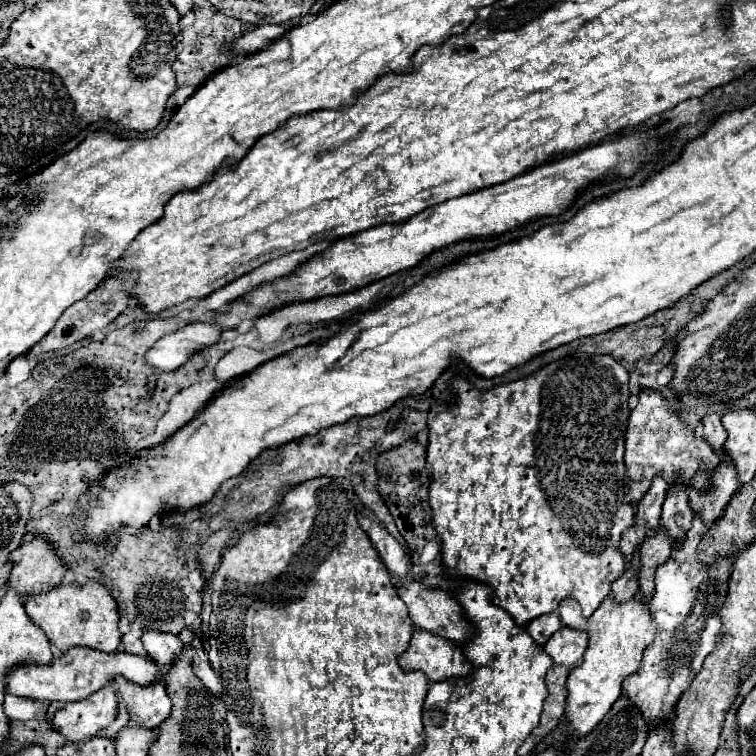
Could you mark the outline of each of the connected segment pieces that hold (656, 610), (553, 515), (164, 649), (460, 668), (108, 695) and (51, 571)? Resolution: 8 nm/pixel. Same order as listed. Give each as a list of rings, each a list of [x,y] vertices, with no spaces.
[[[694,517],[692,529],[686,533],[686,539],[678,547],[674,547],[674,553],[668,559],[668,563],[658,567],[658,571],[656,571],[656,591],[654,591],[654,597],[650,601],[652,619],[656,623],[656,637],[654,637],[652,647],[644,653],[644,659],[642,659],[642,665],[638,667],[638,671],[628,675],[622,683],[624,695],[642,713],[648,729],[654,729],[652,721],[670,721],[674,717],[674,707],[678,703],[678,697],[682,697],[682,693],[690,687],[692,677],[696,677],[698,669],[702,669],[704,659],[714,649],[716,639],[720,635],[720,615],[718,615],[718,611],[722,609],[722,605],[726,601],[726,595],[728,595],[728,579],[730,579],[730,571],[732,571],[732,557],[722,557],[710,567],[702,565],[696,559],[698,557],[696,547],[700,543],[702,529],[704,529],[702,519]]]
[[[554,361],[528,379],[506,383],[492,387],[488,391],[476,391],[464,377],[456,377],[452,381],[452,389],[458,397],[456,405],[434,405],[428,413],[428,473],[430,473],[430,493],[428,503],[432,509],[432,525],[442,541],[442,565],[446,575],[454,581],[478,581],[492,589],[492,603],[498,603],[504,611],[508,611],[516,625],[528,625],[534,617],[552,613],[558,603],[566,597],[572,597],[582,607],[584,617],[590,617],[602,599],[610,593],[610,585],[624,573],[624,557],[620,555],[620,537],[622,533],[634,525],[634,509],[624,503],[624,487],[620,487],[620,479],[624,475],[624,433],[628,421],[628,373],[618,361],[610,361],[612,365],[590,363],[584,371],[574,371],[566,361]]]
[[[152,629],[144,631],[142,641],[144,641],[146,651],[150,653],[154,661],[158,661],[158,665],[172,665],[178,659],[180,649],[184,649],[184,643],[180,641],[178,635],[160,633]]]
[[[414,631],[410,647],[400,655],[398,663],[406,673],[422,671],[432,683],[452,677],[468,677],[472,669],[460,645],[426,631]]]
[[[108,685],[90,695],[86,701],[50,703],[48,721],[66,737],[68,743],[82,743],[96,737],[116,719],[116,707],[118,695]]]
[[[40,537],[20,545],[12,553],[10,563],[12,571],[6,587],[14,589],[20,597],[48,593],[62,583],[66,573],[66,565],[60,561],[56,551]]]

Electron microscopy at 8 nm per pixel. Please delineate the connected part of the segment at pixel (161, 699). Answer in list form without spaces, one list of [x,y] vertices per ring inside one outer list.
[[[116,677],[114,685],[120,699],[126,703],[130,719],[136,725],[146,729],[158,729],[160,723],[168,719],[172,701],[162,683],[140,687],[126,681],[124,677]]]

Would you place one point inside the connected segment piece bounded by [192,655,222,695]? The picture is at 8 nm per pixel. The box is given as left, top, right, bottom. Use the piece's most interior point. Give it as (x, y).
(202, 668)

